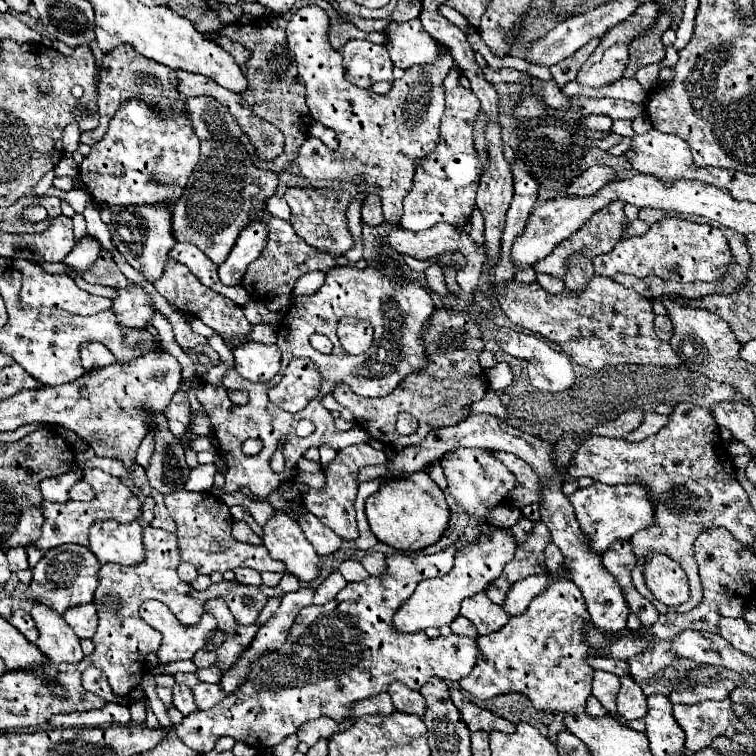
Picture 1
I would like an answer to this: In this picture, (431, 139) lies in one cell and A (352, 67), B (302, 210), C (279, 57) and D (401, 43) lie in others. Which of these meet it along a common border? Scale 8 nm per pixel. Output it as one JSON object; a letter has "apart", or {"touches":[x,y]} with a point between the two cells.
{"A":{"touches":[349,79]},"B":{"touches":[331,185]},"C":{"touches":[299,77]},"D":{"touches":[426,64]}}

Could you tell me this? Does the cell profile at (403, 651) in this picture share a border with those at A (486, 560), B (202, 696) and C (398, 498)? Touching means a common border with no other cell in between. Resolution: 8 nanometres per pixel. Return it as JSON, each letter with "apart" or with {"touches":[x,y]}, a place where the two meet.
{"A":{"touches":[433,577]},"B":{"touches":[213,706]},"C":{"touches":[409,550]}}

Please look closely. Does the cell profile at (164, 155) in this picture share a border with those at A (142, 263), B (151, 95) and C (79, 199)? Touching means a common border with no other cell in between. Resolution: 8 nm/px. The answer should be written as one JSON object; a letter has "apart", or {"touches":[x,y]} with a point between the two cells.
{"A":{"touches":[140,204]},"B":{"touches":[119,106]},"C":{"touches":[89,193]}}

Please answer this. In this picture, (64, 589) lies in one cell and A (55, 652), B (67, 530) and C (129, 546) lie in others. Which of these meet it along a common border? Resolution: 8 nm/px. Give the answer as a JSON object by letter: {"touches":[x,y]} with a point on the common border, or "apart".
{"A":{"touches":[49,606]},"B":{"touches":[67,543]},"C":{"touches":[94,554]}}

